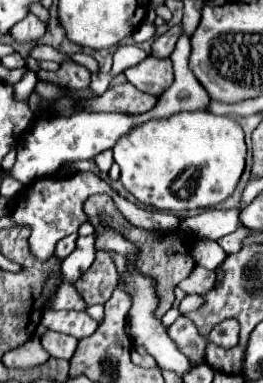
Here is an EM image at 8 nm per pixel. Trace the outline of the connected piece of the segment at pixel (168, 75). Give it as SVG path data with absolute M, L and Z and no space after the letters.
M148 55L142 63L126 69L124 75L134 87L138 87L140 91L146 91L150 95L162 95L162 91L168 89L174 81L172 61L154 59L152 55Z

